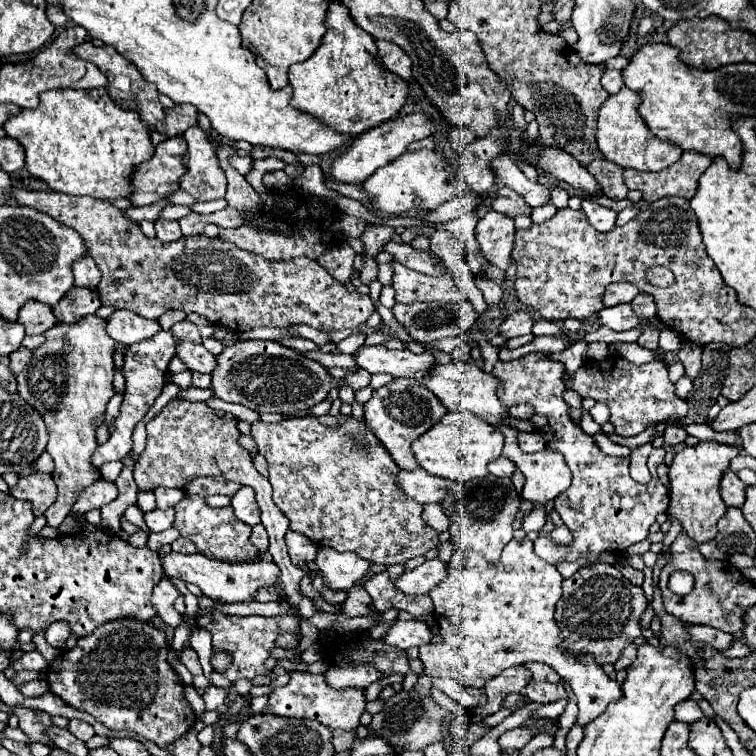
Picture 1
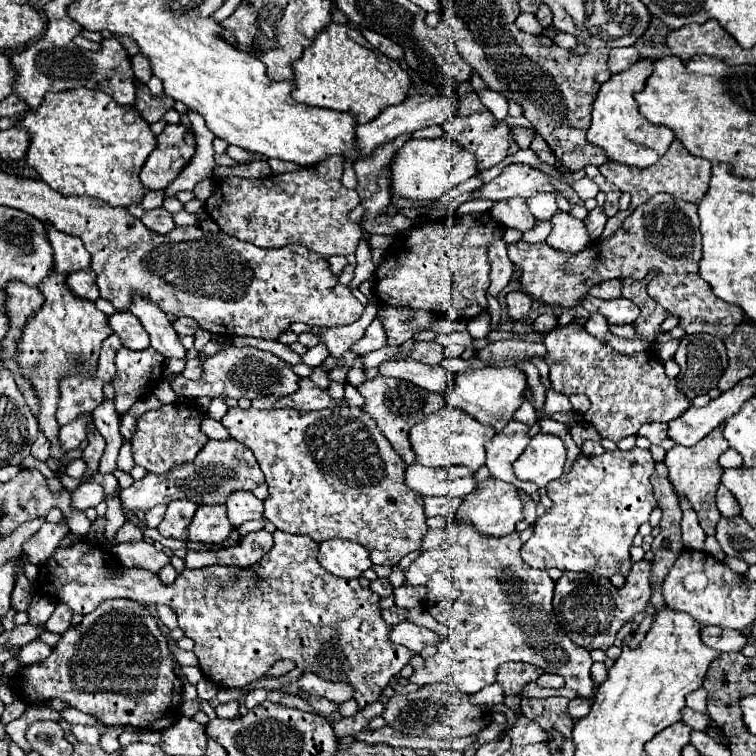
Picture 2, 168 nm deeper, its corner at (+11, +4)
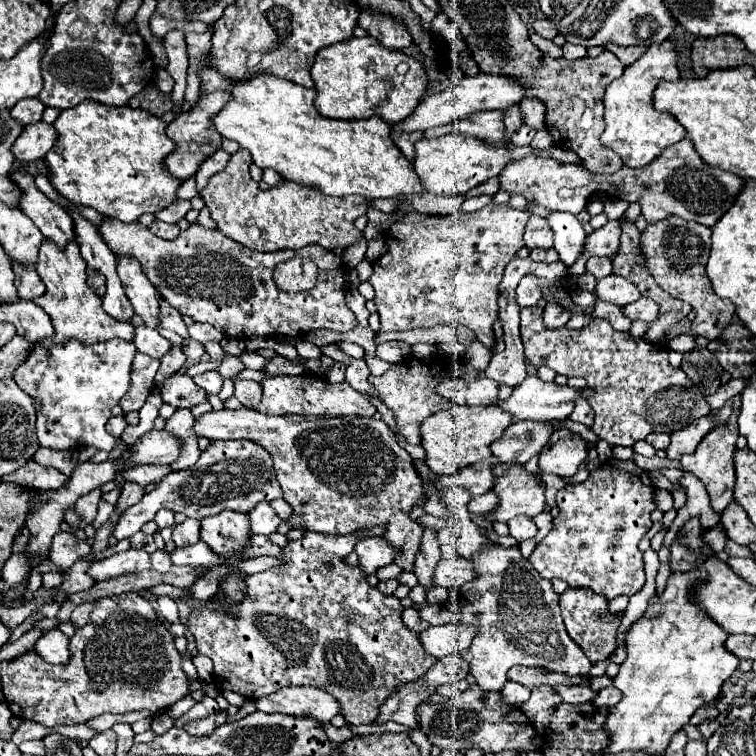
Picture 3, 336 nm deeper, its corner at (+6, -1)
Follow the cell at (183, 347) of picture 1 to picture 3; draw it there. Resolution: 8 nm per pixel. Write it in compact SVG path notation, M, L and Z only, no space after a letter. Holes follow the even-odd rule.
M118 257L118 277L124 285L126 297L132 303L136 315L144 319L146 327L158 329L160 327L160 297L156 289L150 285L138 261L130 257Z

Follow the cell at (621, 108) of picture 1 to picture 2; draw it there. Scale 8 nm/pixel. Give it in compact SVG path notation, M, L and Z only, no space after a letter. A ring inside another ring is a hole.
M639 58L631 68L613 74L605 84L601 84L597 100L593 104L593 122L587 132L587 140L595 146L601 146L607 152L609 160L629 164L629 166L651 166L655 164L675 140L673 132L663 124L651 124L639 112L635 94L645 88L649 74L653 72L653 58Z

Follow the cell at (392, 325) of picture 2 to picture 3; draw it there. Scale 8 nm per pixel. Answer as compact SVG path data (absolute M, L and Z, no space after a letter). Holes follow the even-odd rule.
M388 341L388 343L382 343L378 345L376 349L376 357L388 361L388 363L398 363L398 361L404 361L408 359L412 353L412 347L406 345L406 343L398 343L398 341Z

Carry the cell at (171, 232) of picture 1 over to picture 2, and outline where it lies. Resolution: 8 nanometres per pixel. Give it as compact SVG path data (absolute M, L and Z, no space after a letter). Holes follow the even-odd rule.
M165 208L147 210L147 212L143 214L141 222L143 222L145 226L149 226L149 228L151 228L153 232L157 232L157 234L167 234L167 232L171 232L171 230L175 228L173 218L171 218L171 214L169 214Z

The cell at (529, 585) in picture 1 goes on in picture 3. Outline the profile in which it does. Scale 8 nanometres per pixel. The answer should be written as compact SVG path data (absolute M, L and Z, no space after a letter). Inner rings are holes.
M450 489L450 493L442 495L442 501L452 513L450 531L456 549L462 557L474 563L476 577L470 583L450 591L448 601L442 605L460 615L460 625L478 627L474 641L462 651L462 657L468 661L470 675L476 679L478 687L482 691L500 691L506 683L508 669L514 665L588 677L592 661L566 633L558 593L552 589L552 583L540 577L532 563L522 557L518 547L504 547L484 537L466 509L468 499L470 493L464 489Z

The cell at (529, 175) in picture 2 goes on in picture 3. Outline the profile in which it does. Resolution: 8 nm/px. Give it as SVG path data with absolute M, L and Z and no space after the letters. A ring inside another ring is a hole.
M682 139L680 143L672 145L666 149L666 153L662 153L662 157L658 157L658 161L652 161L642 169L630 169L624 165L612 175L594 175L578 165L564 165L554 159L526 155L516 163L508 163L498 177L502 191L508 191L510 195L524 195L530 203L552 211L578 213L586 207L594 193L604 193L608 197L618 195L618 199L628 203L638 201L642 205L642 215L648 221L660 221L666 215L678 215L708 227L712 227L724 209L734 203L734 197L738 195L738 189L742 189L744 181L734 173L706 165L694 151L690 139Z

